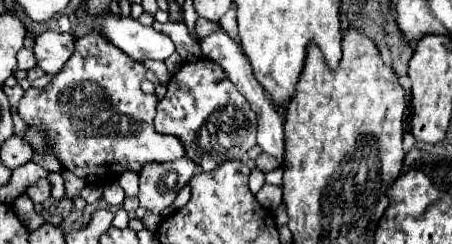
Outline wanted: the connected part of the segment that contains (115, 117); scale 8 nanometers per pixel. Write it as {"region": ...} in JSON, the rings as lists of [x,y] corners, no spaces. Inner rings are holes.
{"region":[[[89,34],[85,38],[75,40],[73,56],[65,64],[65,68],[45,88],[41,90],[29,88],[23,94],[19,102],[19,114],[29,126],[35,126],[39,130],[45,128],[63,168],[67,168],[69,172],[73,172],[75,176],[87,182],[109,184],[117,180],[125,170],[139,174],[141,168],[149,162],[171,162],[185,154],[177,138],[155,132],[153,118],[155,118],[157,98],[155,94],[145,94],[141,90],[143,80],[145,80],[143,64],[133,62],[123,50],[117,50],[117,46],[109,46],[109,42],[101,38],[101,34]],[[83,82],[85,82],[85,100],[77,104],[77,86]]]}

